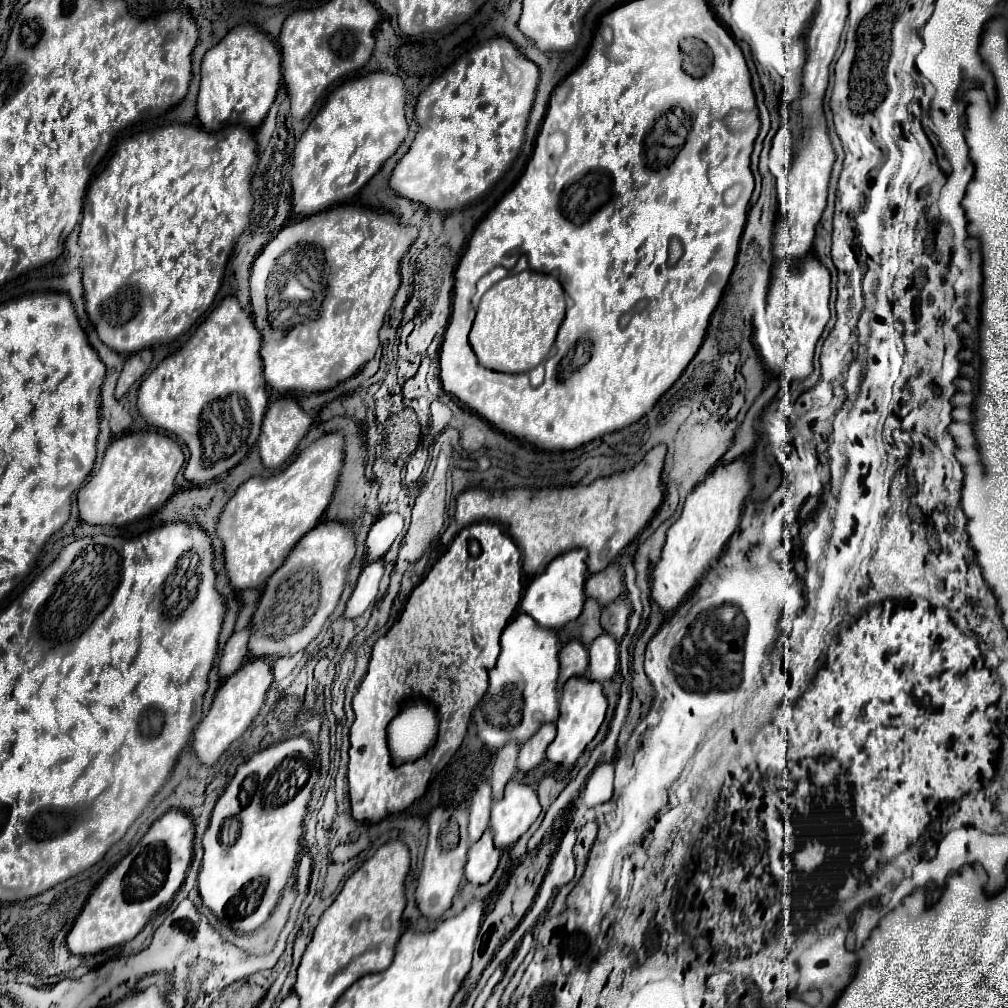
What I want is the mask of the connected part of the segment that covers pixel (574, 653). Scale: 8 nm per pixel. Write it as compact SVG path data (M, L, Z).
M574 638L560 650L558 660L560 660L560 678L558 678L558 682L564 684L568 678L582 676L586 672L588 650L578 638Z

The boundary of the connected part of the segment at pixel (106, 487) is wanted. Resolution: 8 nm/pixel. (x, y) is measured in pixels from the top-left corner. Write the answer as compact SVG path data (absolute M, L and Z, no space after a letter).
M132 432L114 438L106 448L100 470L78 492L80 518L88 524L122 526L156 512L174 494L174 478L182 464L180 446L166 434Z

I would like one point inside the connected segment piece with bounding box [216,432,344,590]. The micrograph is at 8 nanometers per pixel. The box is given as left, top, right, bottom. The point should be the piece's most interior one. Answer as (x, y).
(263, 521)

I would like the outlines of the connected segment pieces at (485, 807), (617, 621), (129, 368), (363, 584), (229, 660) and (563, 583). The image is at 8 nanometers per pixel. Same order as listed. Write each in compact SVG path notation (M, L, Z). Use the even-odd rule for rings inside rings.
M482 782L474 796L472 796L472 806L470 806L470 824L468 824L468 838L470 842L476 842L482 832L488 828L488 820L490 820L490 784Z
M618 598L602 610L600 624L604 632L612 634L616 640L622 640L622 636L628 630L628 616L630 616L630 606L622 598Z
M142 350L138 354L132 354L126 360L124 370L122 370L118 384L116 384L116 398L122 398L128 392L128 388L148 370L150 362L152 362L152 350Z
M374 560L374 562L368 562L358 578L358 584L346 604L346 612L344 616L346 618L356 618L360 616L378 596L378 584L380 584L380 578L384 574L384 564L382 560Z
M242 628L230 636L230 640L224 646L224 654L220 658L220 676L228 678L246 662L246 658L248 658L248 636L250 636L250 628Z
M584 548L564 552L558 558L554 558L550 566L546 566L546 570L530 582L520 602L520 608L526 614L530 614L538 622L538 626L558 630L580 616L584 600L586 600L586 594L584 594L584 584L588 576L586 558L588 558L588 552Z

